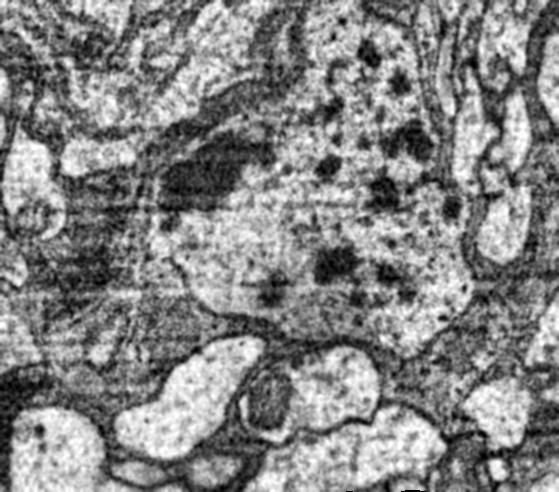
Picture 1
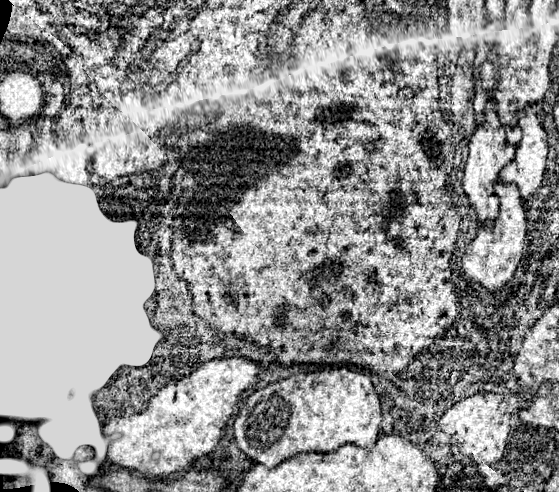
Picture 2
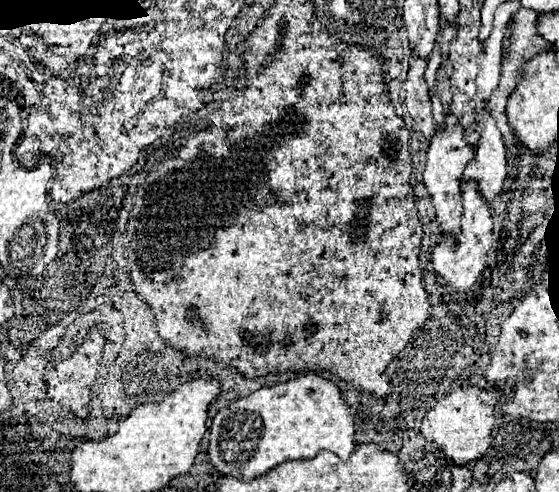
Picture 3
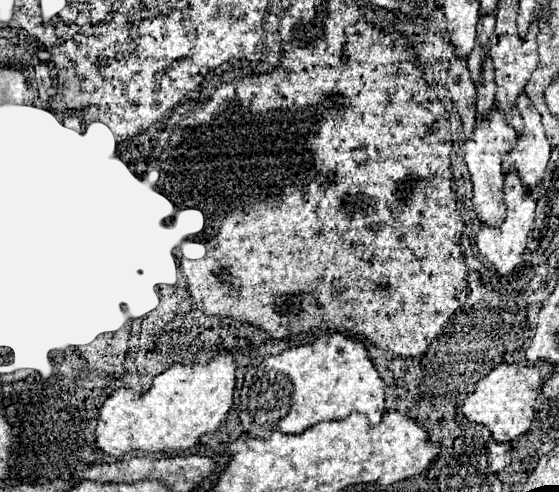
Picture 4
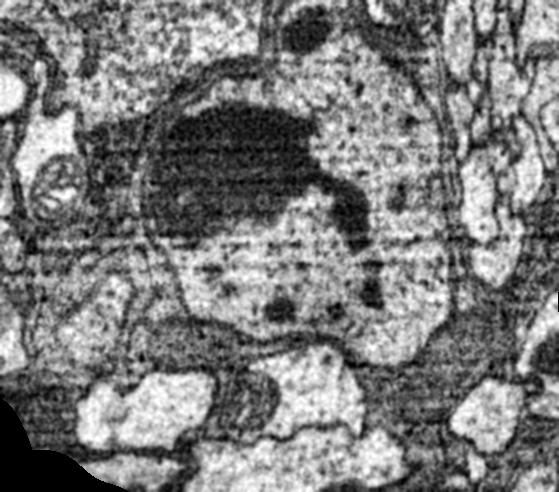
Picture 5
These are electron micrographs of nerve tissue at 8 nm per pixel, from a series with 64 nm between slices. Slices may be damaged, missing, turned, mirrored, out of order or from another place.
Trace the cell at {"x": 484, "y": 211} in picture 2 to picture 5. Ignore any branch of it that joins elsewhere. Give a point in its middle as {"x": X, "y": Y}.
{"x": 479, "y": 172}

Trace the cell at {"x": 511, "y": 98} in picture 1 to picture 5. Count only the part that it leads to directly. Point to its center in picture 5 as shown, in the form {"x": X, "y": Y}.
{"x": 523, "y": 182}

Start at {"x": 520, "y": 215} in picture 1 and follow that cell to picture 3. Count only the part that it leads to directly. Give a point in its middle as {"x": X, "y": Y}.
{"x": 460, "y": 261}

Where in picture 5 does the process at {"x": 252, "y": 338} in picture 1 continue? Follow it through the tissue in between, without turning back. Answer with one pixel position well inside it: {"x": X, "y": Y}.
{"x": 154, "y": 415}

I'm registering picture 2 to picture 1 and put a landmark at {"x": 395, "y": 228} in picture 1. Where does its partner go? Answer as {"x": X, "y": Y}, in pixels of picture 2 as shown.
{"x": 385, "y": 239}

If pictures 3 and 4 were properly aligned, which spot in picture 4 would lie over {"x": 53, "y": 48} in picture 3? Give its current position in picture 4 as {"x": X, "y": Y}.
{"x": 82, "y": 11}

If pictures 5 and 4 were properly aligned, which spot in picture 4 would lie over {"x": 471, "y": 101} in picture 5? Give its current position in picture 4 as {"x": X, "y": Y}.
{"x": 475, "y": 89}

